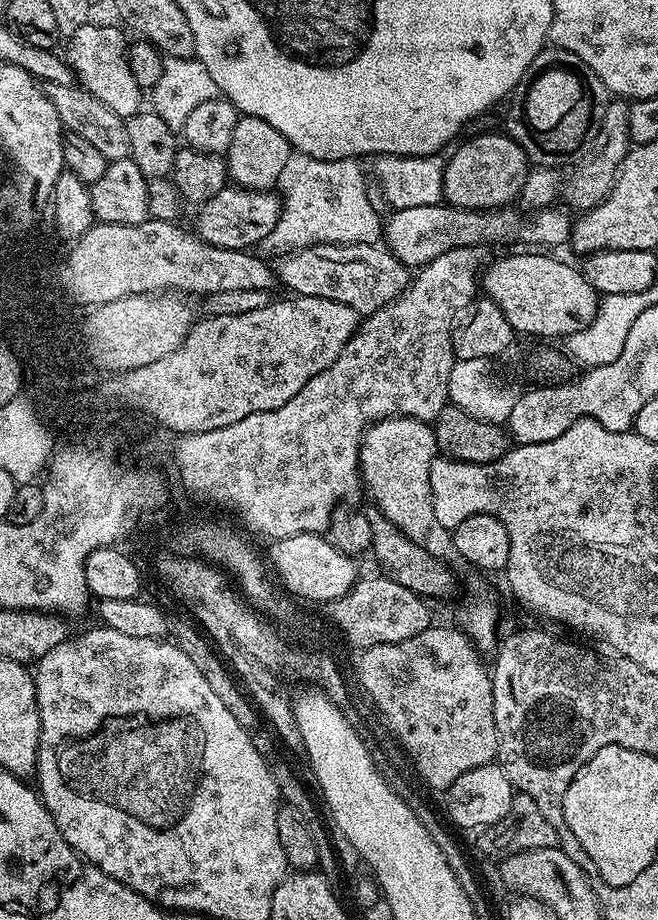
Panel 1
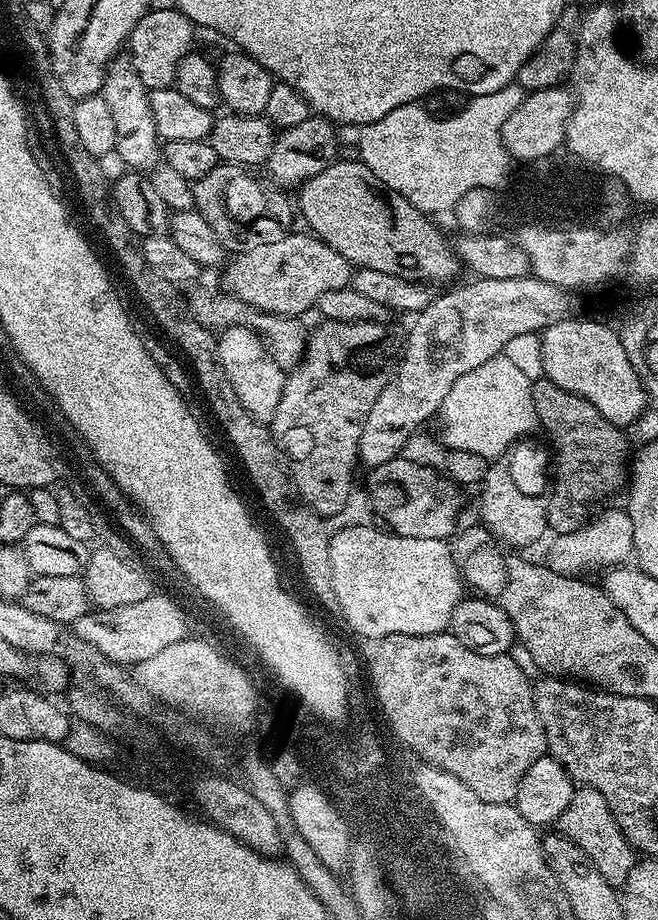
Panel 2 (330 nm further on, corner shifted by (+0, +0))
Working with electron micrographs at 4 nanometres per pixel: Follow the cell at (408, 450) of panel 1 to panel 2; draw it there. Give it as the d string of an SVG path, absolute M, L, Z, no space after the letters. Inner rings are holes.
M204 288L201 292L196 292L191 297L187 297L186 303L192 313L193 318L204 328L213 330L223 330L243 326L252 329L259 334L261 340L268 347L268 353L278 362L278 366L285 370L297 368L300 358L304 354L304 347L308 344L309 329L304 328L304 320L295 316L275 316L269 312L257 312L249 304L244 304L236 297L228 295L223 290L211 292Z

